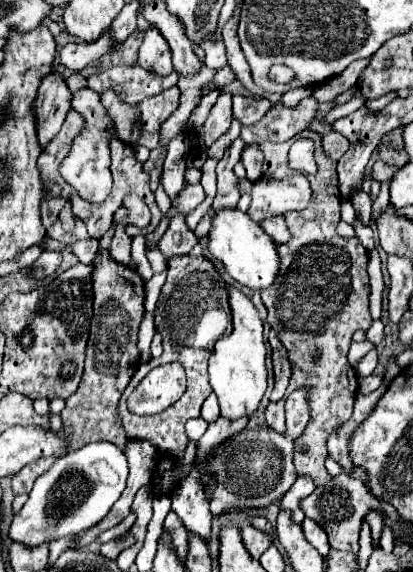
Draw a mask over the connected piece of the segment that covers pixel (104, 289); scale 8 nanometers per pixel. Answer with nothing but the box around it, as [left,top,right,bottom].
[61,230,145,450]

